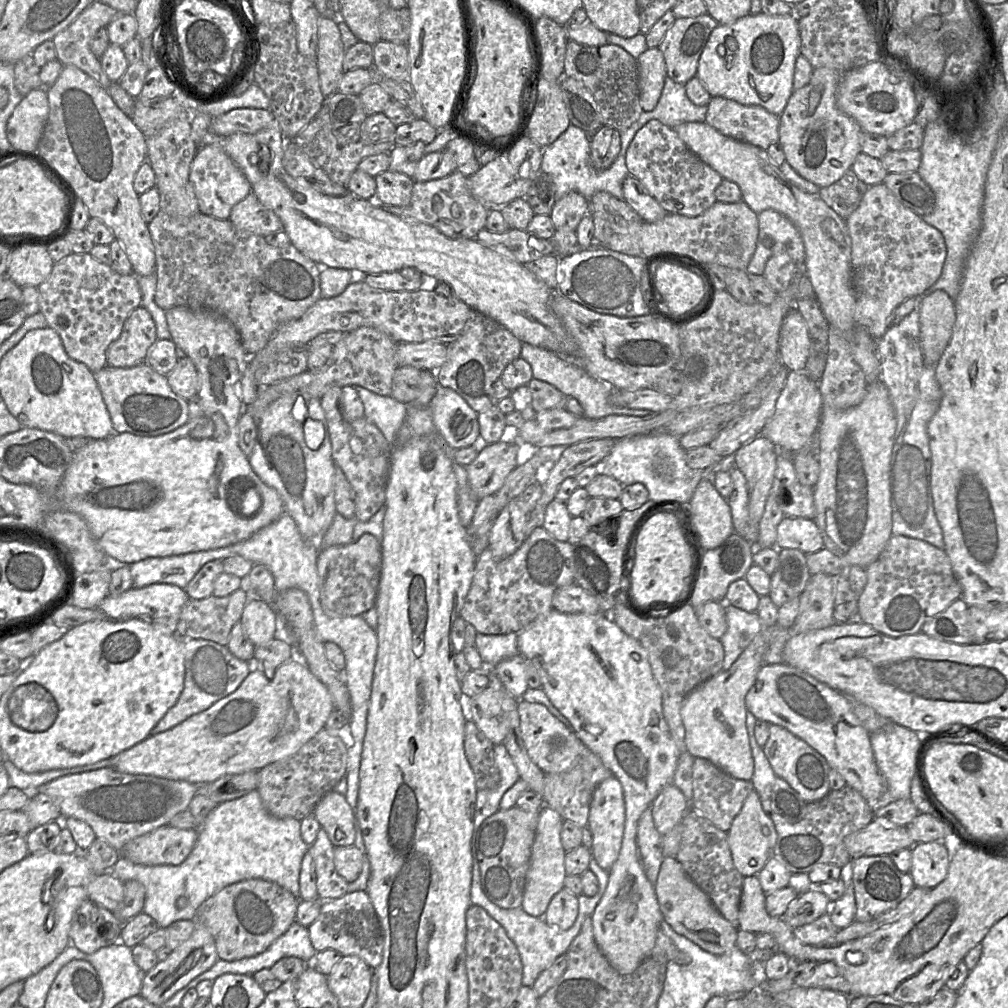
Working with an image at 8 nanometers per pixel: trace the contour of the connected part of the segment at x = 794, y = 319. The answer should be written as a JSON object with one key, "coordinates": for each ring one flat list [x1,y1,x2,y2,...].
{"coordinates":[[797,308,785,316,779,339,779,359,789,371,804,371,811,355,811,337]]}

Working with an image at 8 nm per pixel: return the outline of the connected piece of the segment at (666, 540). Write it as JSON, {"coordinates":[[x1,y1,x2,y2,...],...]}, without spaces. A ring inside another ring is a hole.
{"coordinates":[[669,513,653,515,641,529,635,547,631,588,637,606,647,611,654,606,670,603,679,598,685,591,690,568,691,552,677,518]]}

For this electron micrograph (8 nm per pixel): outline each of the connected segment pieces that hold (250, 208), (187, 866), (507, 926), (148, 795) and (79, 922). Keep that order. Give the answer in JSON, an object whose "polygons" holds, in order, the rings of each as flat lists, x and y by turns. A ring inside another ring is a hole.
{"polygons":[[[252,192,233,206,228,219,238,230,260,236,283,229,279,217,261,204]],[[257,790,216,806,199,827,199,836,193,850,180,865,145,866,135,864,123,856,110,869,111,874,122,883,135,880,140,882,146,891,142,912,153,918,158,927,166,928,179,920,193,920,198,906,224,887,248,879,263,879,274,882,299,898,299,876,301,862,308,852,307,845,301,837,301,821,293,818,276,818,265,809],[178,898,187,900,183,909,176,907]],[[592,857,589,863,591,870,598,880,598,892,593,897,588,897,583,894,578,896,579,913,573,926,561,931,558,928,549,926,543,918,533,917,527,914,522,907,515,909,503,909,493,904,485,895,481,886,481,876,478,864,478,858,473,858,472,881,470,889,470,898,473,905,483,908,494,920,496,920,506,931,508,937,516,946,521,963,522,963,522,985,532,987,538,976,552,965,559,956,565,954,570,947,574,938,579,934,584,920,591,917,599,904,609,880,609,871,602,869,595,859]],[[103,767,59,777,33,792,51,797,62,818,73,817,85,821,93,829,96,838,121,851,129,841,169,825,176,814,186,811,198,792,198,786,183,780,126,774,113,767]],[[90,899,84,900,73,915,69,939,80,951,92,954,120,942,122,923,113,913]]]}

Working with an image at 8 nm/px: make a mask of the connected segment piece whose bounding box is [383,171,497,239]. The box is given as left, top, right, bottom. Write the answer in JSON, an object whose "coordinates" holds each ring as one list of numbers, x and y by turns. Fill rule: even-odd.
{"coordinates":[[454,171,453,173,451,173,450,175,443,177,443,178,439,178,439,179,435,179,435,180,429,180,429,181,424,181,424,182,414,182,413,184,413,188,412,188,412,192,411,192,411,200,409,205,407,206,401,206,401,207,397,207,397,206,383,206,385,208,386,211,399,216,401,218,403,218,406,221,418,221,424,224,428,224,433,226,434,228,436,228,439,232,441,232,442,234,444,234,445,236,449,237,449,238,466,238,466,239,476,239,477,234,479,233,479,231,481,231,482,229,485,228,485,224,486,224,486,220,488,217,488,213,490,211,491,208,497,208,497,207,489,207,488,205,486,205,485,203,483,203,482,201,480,201,479,199,475,198,472,193,470,192,469,188,468,188,468,177,465,177,463,174,461,174,458,171]]}

